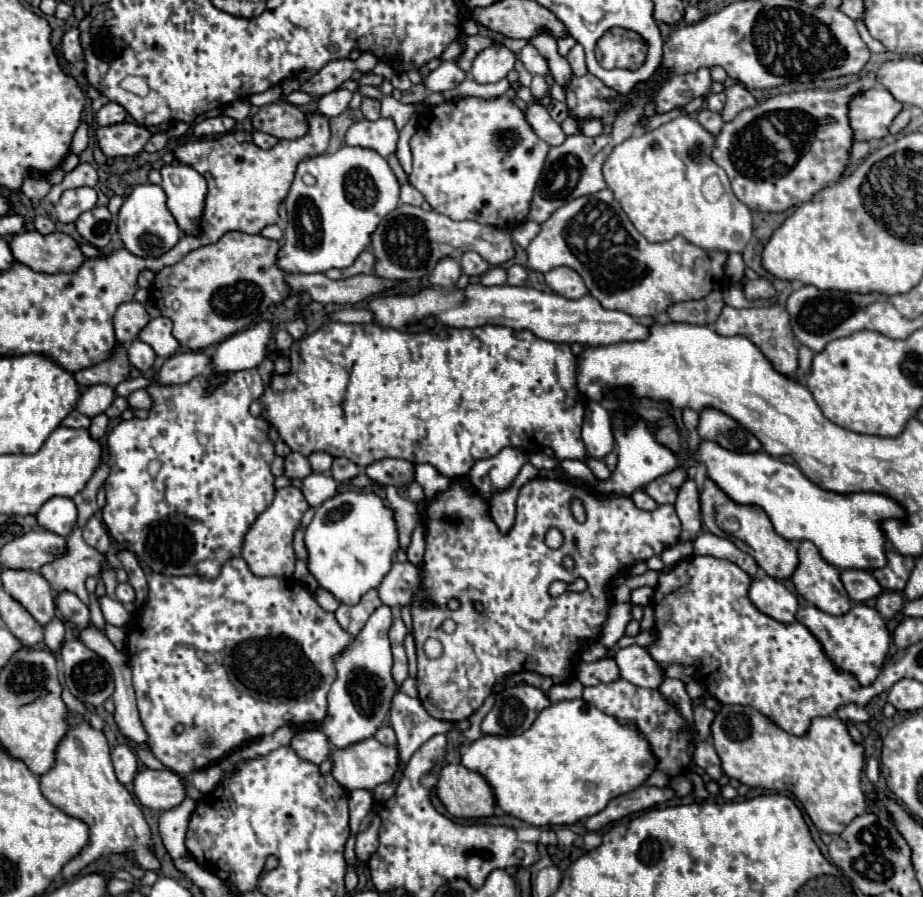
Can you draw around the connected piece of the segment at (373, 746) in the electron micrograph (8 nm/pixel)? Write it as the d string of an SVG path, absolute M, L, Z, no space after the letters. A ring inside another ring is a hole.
M367 738L365 742L357 742L345 750L333 750L331 760L335 762L333 766L333 776L337 778L337 782L341 782L341 786L345 786L349 792L357 790L357 788L365 788L365 790L373 790L379 784L391 782L395 778L395 772L399 770L399 750L397 746L385 746L381 742L377 742L375 738Z

